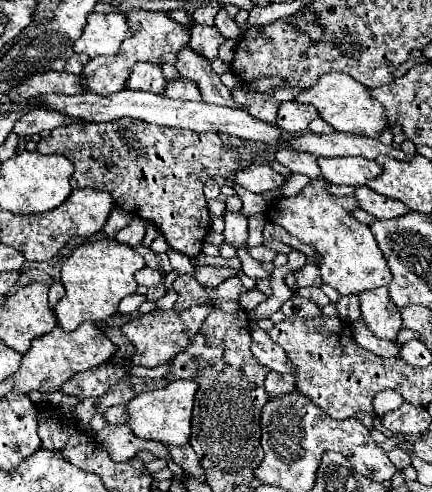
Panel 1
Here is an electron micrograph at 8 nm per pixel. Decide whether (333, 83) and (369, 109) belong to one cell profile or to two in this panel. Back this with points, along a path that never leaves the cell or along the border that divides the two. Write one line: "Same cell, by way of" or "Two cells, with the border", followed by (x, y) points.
Same cell, by way of (369, 107)

